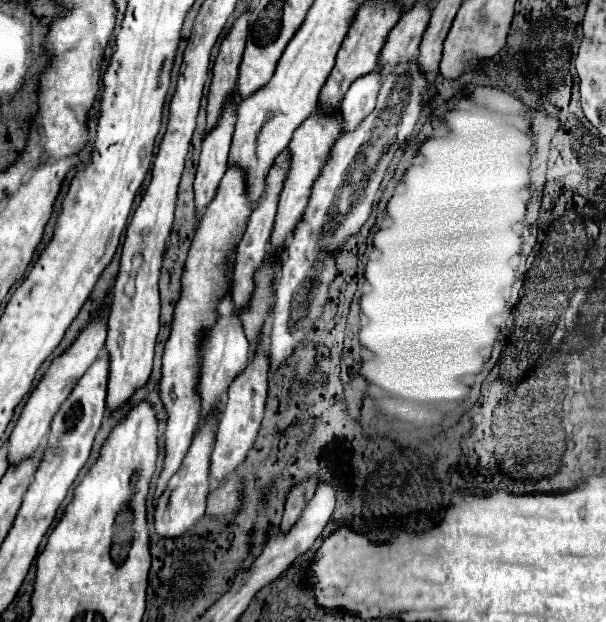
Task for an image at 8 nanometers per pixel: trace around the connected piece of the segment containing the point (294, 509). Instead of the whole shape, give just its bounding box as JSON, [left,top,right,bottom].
[281,478,317,534]

